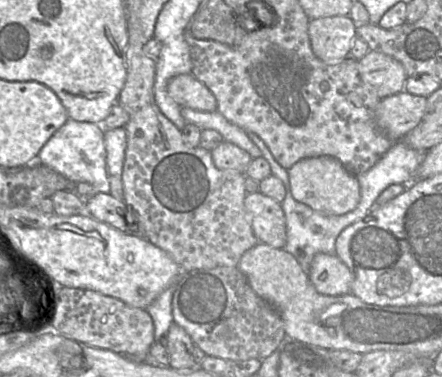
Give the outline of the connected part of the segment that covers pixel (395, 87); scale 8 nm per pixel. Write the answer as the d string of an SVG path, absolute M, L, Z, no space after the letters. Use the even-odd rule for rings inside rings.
M370 50L358 62L361 79L375 90L380 99L404 91L408 76L398 60Z

